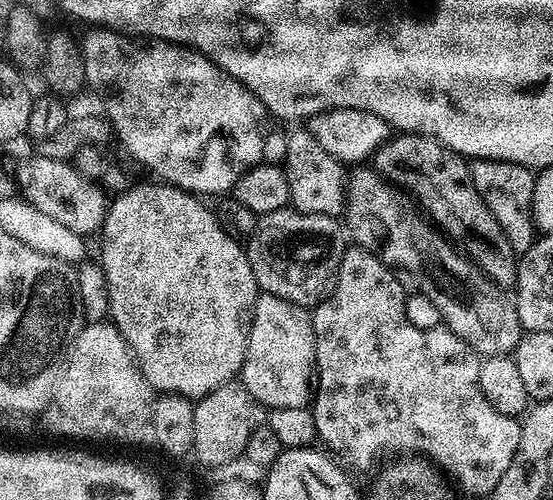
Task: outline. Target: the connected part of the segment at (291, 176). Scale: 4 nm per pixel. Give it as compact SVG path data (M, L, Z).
M311 131L295 132L288 138L287 153L284 154L283 160L281 159L281 167L287 174L291 195L290 207L295 211L336 218L344 215L349 185L344 165L319 145Z

